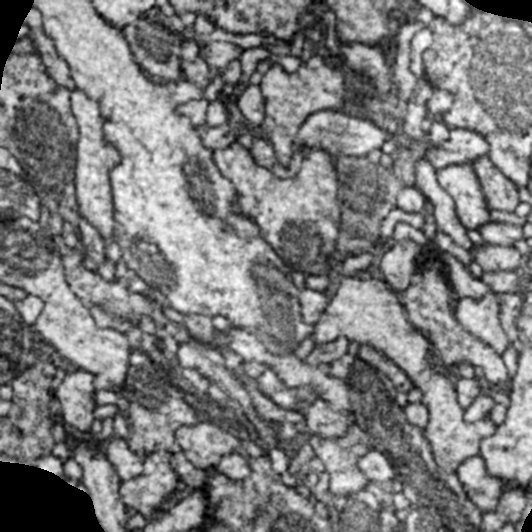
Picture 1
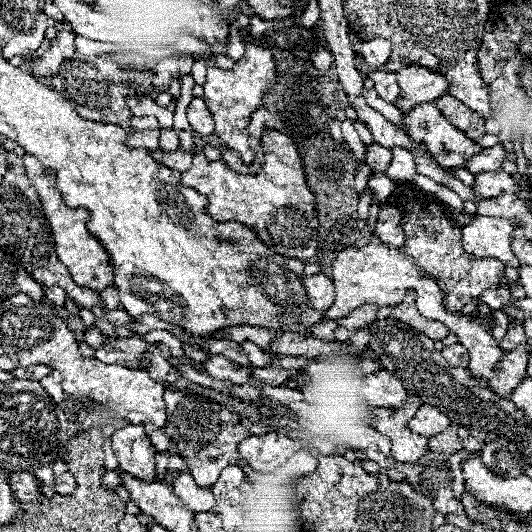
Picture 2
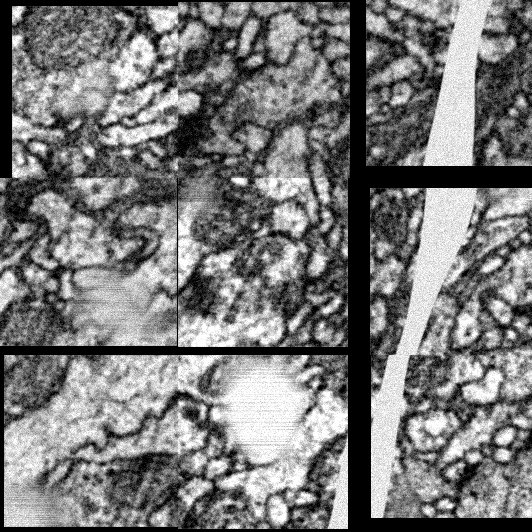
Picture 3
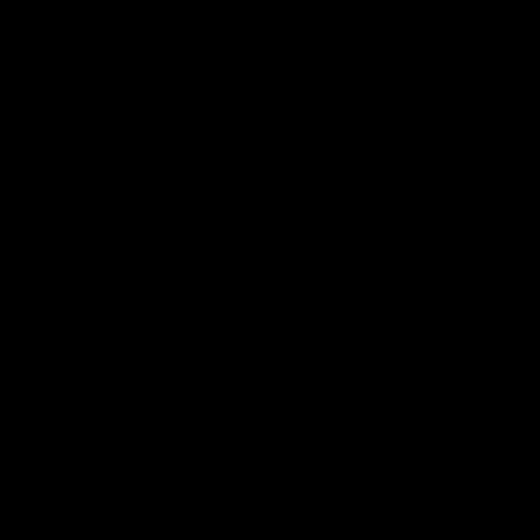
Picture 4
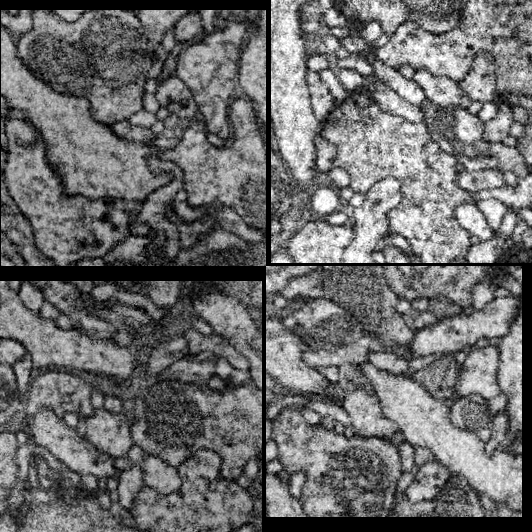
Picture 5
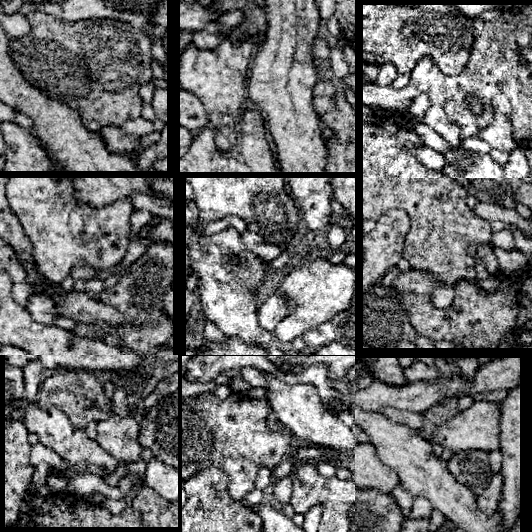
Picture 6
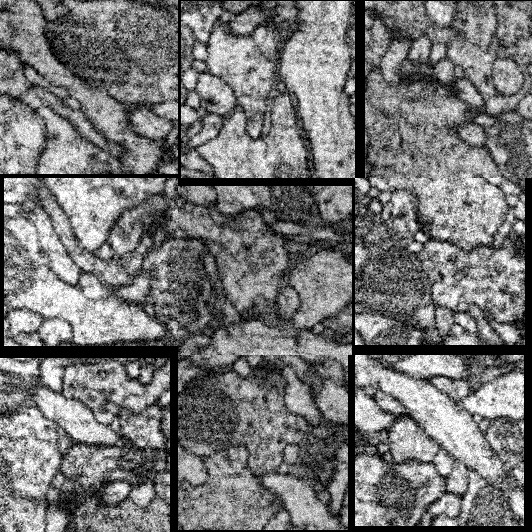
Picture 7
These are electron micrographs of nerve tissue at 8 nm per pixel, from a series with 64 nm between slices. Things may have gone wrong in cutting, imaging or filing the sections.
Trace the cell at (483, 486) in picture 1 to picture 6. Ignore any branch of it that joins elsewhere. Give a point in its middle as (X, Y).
(478, 430)

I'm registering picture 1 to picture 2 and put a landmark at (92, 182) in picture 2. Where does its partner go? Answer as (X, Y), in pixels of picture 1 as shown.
(128, 130)

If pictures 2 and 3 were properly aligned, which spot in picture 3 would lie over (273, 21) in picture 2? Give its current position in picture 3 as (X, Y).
(23, 179)

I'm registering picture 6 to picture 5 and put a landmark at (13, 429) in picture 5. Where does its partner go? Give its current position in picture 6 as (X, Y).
(21, 432)

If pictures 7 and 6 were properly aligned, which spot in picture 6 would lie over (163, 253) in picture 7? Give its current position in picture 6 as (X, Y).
(123, 281)

